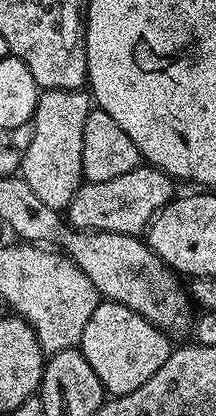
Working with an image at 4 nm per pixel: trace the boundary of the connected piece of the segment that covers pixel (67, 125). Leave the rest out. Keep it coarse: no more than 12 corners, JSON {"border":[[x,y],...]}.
{"border":[[46,90],[20,175],[69,209],[82,187],[89,91]]}

